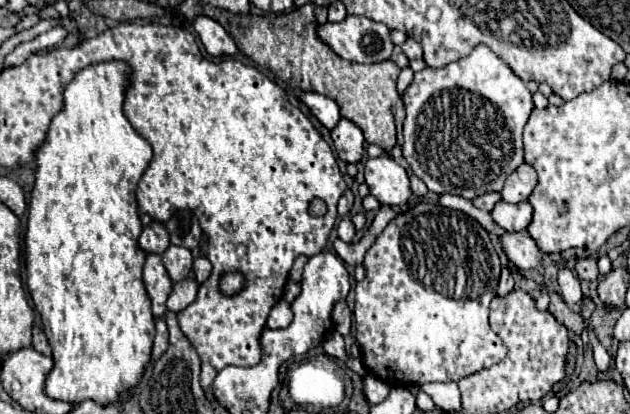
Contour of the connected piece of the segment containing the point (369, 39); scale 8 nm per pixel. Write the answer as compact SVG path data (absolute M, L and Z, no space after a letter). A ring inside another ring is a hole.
M347 16L337 24L327 22L317 32L333 52L353 62L383 62L393 52L389 28L363 16Z

